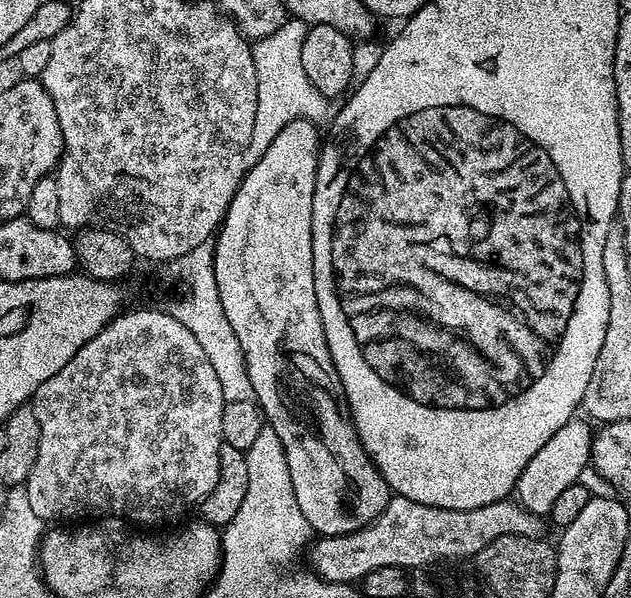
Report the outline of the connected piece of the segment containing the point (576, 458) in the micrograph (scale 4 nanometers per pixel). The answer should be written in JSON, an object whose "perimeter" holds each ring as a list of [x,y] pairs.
{"perimeter":[[[581,418],[569,419],[563,427],[556,429],[556,433],[552,433],[552,437],[548,437],[548,442],[540,448],[540,453],[536,453],[536,457],[524,465],[524,473],[520,473],[518,478],[516,499],[532,513],[549,516],[556,497],[564,489],[577,484],[583,478],[582,470],[591,466],[592,427],[585,418]]]}

